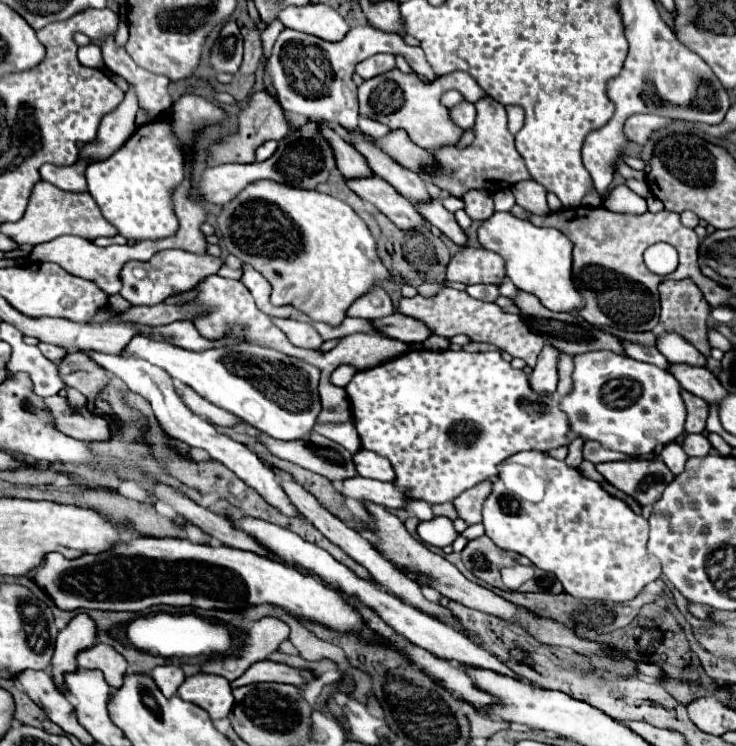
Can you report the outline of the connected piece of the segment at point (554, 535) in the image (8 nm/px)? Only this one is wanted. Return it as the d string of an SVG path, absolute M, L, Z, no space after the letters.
M519 452L499 466L493 492L483 506L483 526L485 534L499 548L519 552L537 568L555 574L565 592L575 598L629 602L649 582L661 576L659 560L647 550L647 520L635 514L623 500L605 492L595 480L585 478L577 468L555 460L545 452Z

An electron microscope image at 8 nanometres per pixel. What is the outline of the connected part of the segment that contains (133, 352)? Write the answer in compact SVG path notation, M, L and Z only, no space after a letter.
M135 336L123 350L123 356L147 360L165 370L173 380L191 386L207 402L233 412L257 430L263 430L271 438L299 440L305 438L321 410L317 384L319 370L307 362L289 358L277 350L261 348L255 344L237 344L211 348L205 352L191 352L171 342L151 340L147 336Z

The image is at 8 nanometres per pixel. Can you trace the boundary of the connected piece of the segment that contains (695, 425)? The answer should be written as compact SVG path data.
M683 390L681 394L683 394L683 402L685 402L687 410L685 431L703 432L706 428L707 416L709 416L709 404L687 390Z

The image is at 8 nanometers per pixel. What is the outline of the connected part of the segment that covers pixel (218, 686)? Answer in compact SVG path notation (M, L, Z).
M197 672L197 674L189 676L179 686L177 694L183 700L193 702L193 704L201 706L203 710L207 710L213 720L227 716L233 708L231 684L227 682L227 678L219 678L217 674Z

